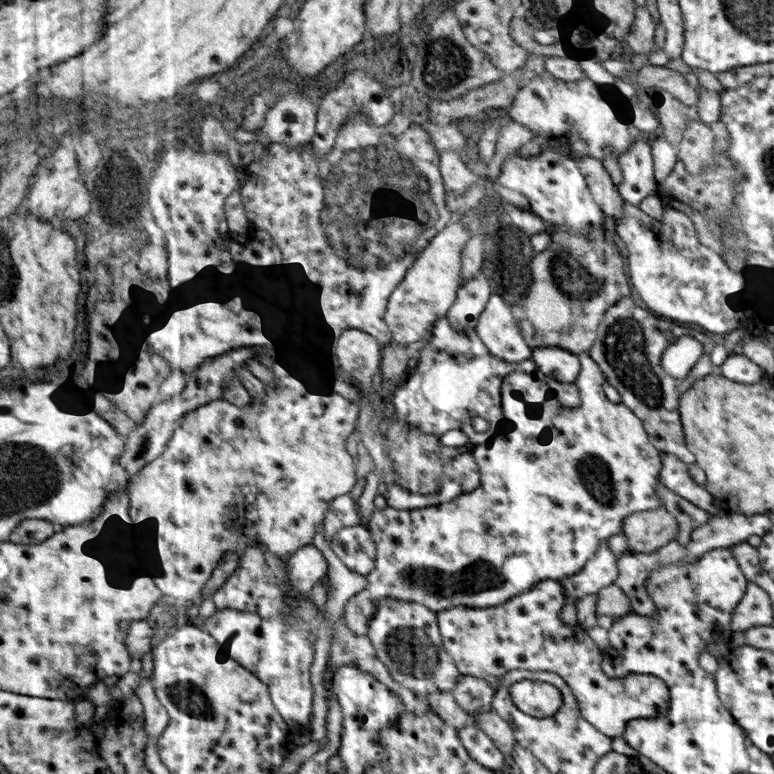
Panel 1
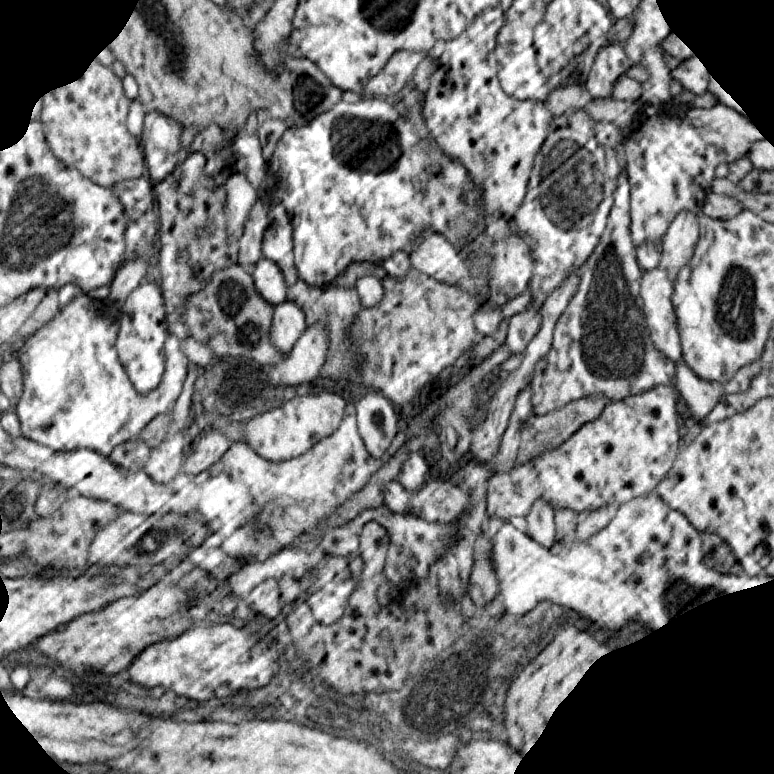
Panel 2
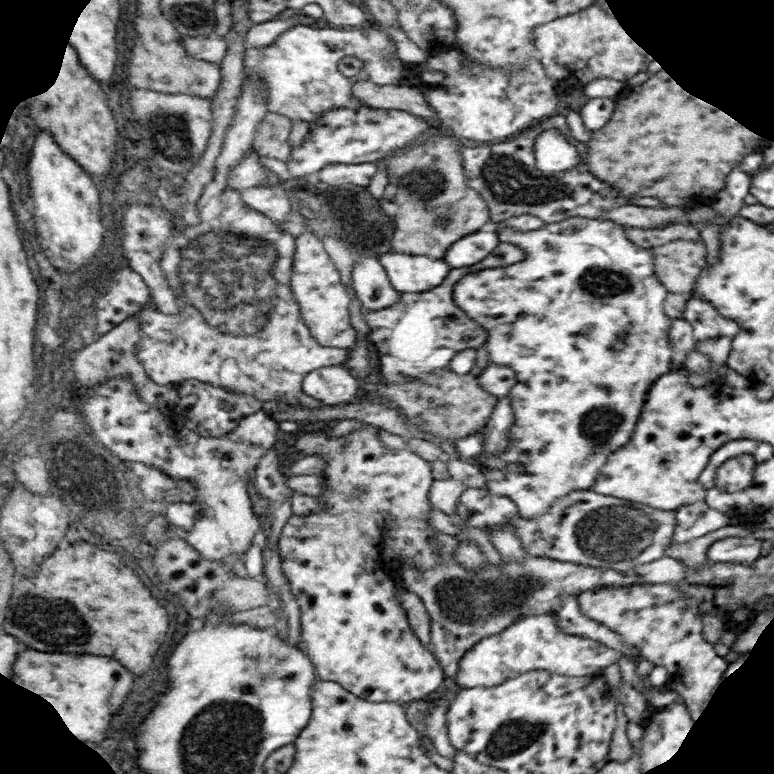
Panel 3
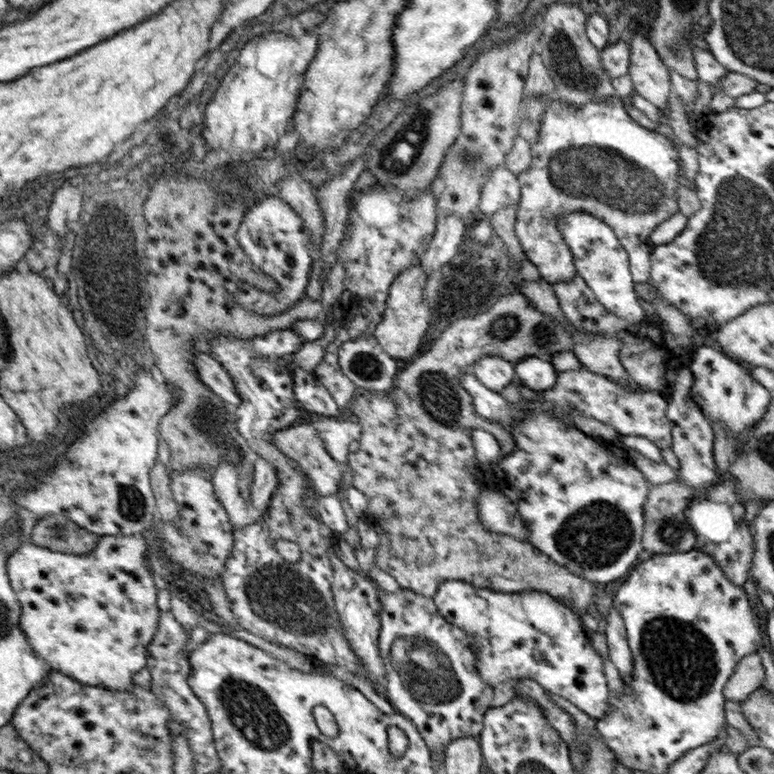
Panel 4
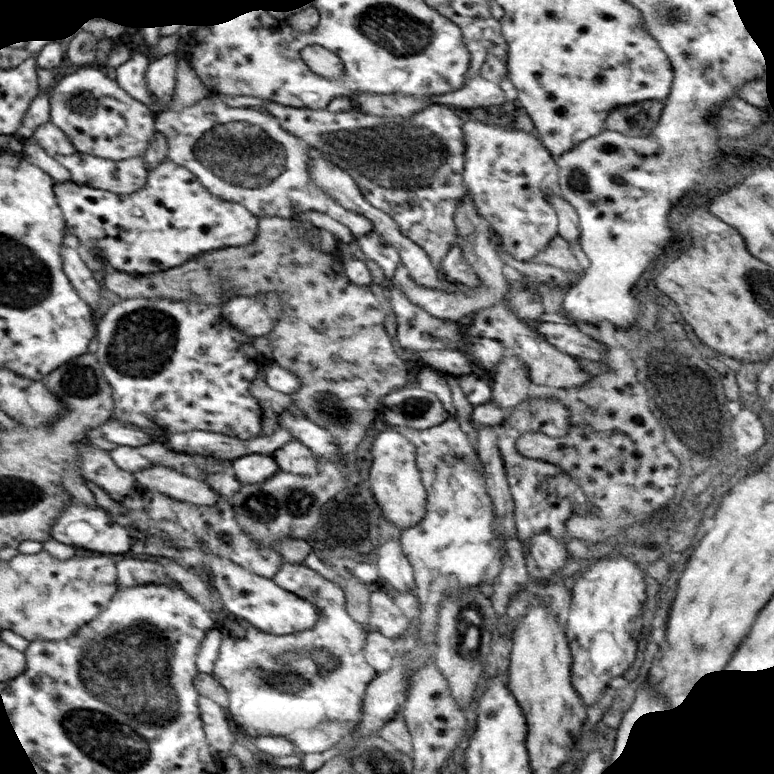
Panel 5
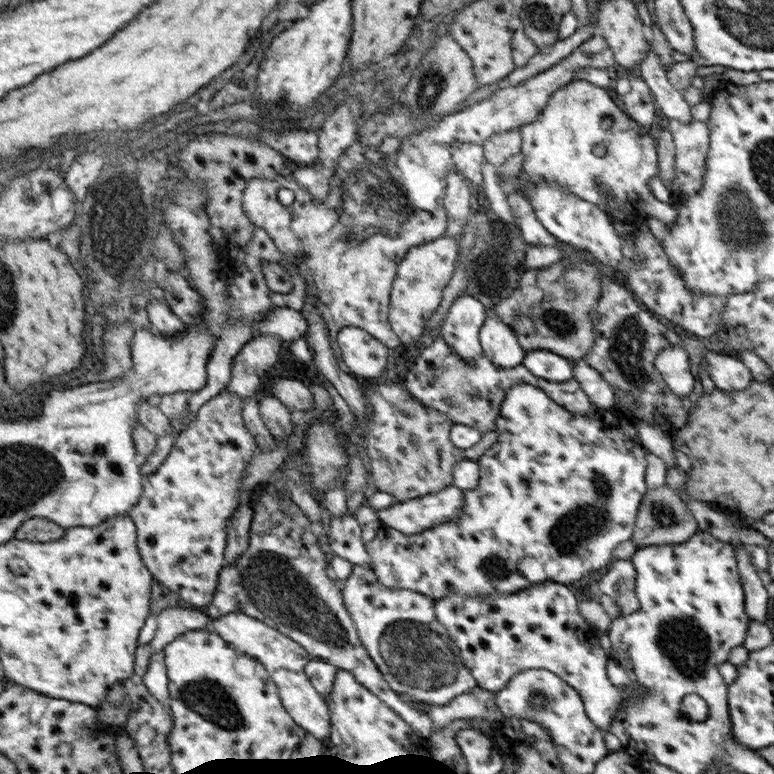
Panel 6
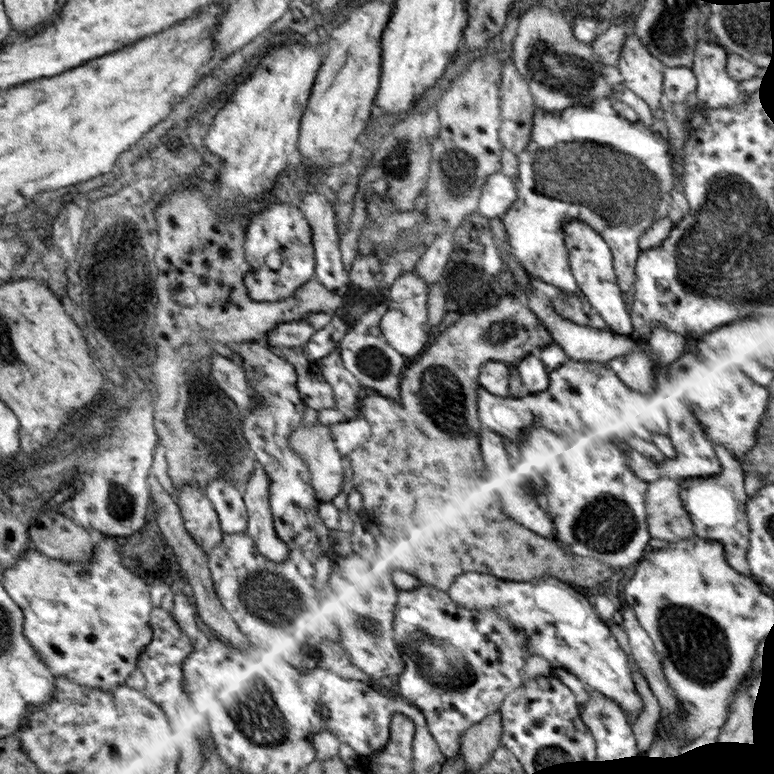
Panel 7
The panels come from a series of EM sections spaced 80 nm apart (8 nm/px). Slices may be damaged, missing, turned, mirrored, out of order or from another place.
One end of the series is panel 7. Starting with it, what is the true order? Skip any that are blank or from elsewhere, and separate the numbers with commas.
7, 4, 5, 2, 6, 3, 1

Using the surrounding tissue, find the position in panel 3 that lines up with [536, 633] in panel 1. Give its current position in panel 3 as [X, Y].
[685, 429]

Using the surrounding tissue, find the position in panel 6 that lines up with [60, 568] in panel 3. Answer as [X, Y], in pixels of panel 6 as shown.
[35, 245]

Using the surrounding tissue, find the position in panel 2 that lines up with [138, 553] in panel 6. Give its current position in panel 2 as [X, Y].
[675, 468]

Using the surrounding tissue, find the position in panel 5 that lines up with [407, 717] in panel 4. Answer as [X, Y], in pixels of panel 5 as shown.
[235, 102]

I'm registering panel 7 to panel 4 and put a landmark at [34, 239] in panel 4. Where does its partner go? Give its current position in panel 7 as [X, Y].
[40, 242]

